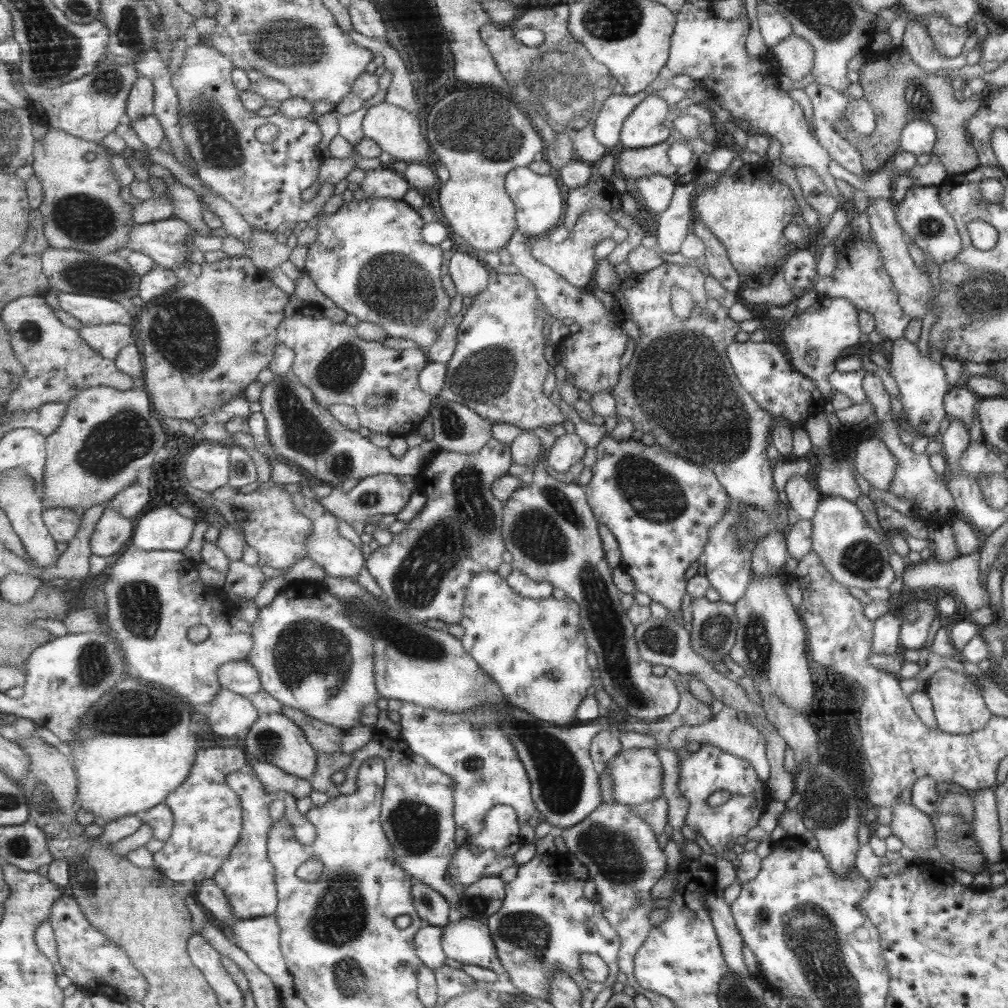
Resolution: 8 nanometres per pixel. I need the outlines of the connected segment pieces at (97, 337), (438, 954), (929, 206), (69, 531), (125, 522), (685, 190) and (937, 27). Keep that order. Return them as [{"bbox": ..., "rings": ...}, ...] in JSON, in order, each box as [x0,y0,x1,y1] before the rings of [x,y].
[{"bbox":[82,324,134,359],"rings":[[[126,324],[83,325],[82,336],[105,357],[117,359],[120,353],[134,344],[134,326]]]},{"bbox":[416,923,450,971],"rings":[[[426,923],[416,937],[419,955],[426,966],[437,971],[450,963],[450,958],[444,948],[444,933],[446,927]]]},{"bbox":[894,186,962,266],"rings":[[[912,186],[900,203],[894,202],[894,213],[898,225],[904,229],[906,240],[914,241],[922,249],[924,256],[931,256],[939,266],[962,252],[960,233],[952,215],[940,202],[939,187]]]},{"bbox":[45,507,83,542],"rings":[[[50,507],[45,512],[48,529],[59,542],[72,542],[80,532],[83,520],[73,508]]]},{"bbox":[92,507,136,559],"rings":[[[111,507],[100,520],[92,539],[93,552],[98,556],[112,559],[122,552],[130,540],[135,539],[136,526],[130,518],[125,518]]]},{"bbox":[656,184,694,252],"rings":[[[694,184],[677,185],[671,198],[671,203],[660,214],[657,229],[656,252],[679,252],[682,243],[688,235],[690,220],[692,220],[692,190]]]},{"bbox":[924,15,972,58],"rings":[[[930,15],[924,19],[935,50],[946,58],[962,55],[966,40],[972,35],[969,26],[953,26],[942,16]]]}]

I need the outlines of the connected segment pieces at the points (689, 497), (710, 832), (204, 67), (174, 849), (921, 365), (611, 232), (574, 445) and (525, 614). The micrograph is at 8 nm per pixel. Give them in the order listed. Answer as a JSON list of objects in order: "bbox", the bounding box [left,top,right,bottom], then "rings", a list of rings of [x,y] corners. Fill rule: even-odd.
[{"bbox":[583,435,729,611],"rings":[[[604,435],[604,438],[600,439],[600,443],[597,446],[597,460],[591,469],[592,480],[589,484],[584,485],[583,488],[586,490],[589,504],[591,504],[597,520],[601,524],[608,526],[608,529],[616,536],[621,549],[620,552],[622,552],[621,567],[627,574],[630,574],[638,591],[645,592],[650,596],[651,600],[663,604],[669,611],[678,611],[682,608],[682,598],[687,592],[687,579],[690,573],[693,572],[697,559],[705,552],[705,545],[708,542],[710,530],[720,521],[725,509],[728,507],[729,497],[717,476],[710,468],[694,464],[691,460],[682,458],[675,452],[658,444],[647,446],[642,441],[632,438],[616,439],[612,436],[610,437],[610,435]]]},{"bbox":[678,744,770,860],"rings":[[[710,744],[701,745],[697,752],[684,760],[680,759],[678,790],[690,802],[685,822],[687,832],[698,830],[706,842],[716,849],[718,860],[724,858],[726,845],[732,838],[744,836],[757,826],[770,800],[766,782],[757,776],[751,762]],[[716,791],[728,791],[730,795],[720,806],[712,807],[708,804],[708,798]]]},{"bbox":[173,41,340,233],"rings":[[[201,41],[198,45],[188,48],[185,61],[173,78],[174,87],[179,91],[181,98],[184,138],[190,146],[194,162],[199,166],[199,178],[239,208],[256,228],[264,231],[280,233],[290,222],[310,222],[316,216],[323,216],[324,206],[328,204],[332,195],[340,191],[340,187],[326,182],[322,184],[316,197],[311,201],[304,200],[304,190],[312,188],[318,182],[325,162],[319,154],[325,137],[319,121],[311,117],[290,118],[281,111],[264,117],[248,110],[243,101],[243,92],[235,84],[233,78],[235,71],[236,66],[232,58]],[[272,123],[280,128],[280,135],[272,144],[264,144],[258,140],[256,132],[260,126]]]},{"bbox":[156,746,252,882],"rings":[[[245,746],[200,748],[190,778],[168,797],[176,816],[172,839],[156,853],[158,868],[176,882],[215,878],[240,842],[245,829],[245,808],[240,793],[228,778],[252,761]]]},{"bbox":[888,337,951,436],"rings":[[[906,337],[893,341],[892,351],[888,353],[890,375],[895,379],[895,387],[899,388],[898,398],[903,405],[902,417],[908,420],[914,430],[924,436],[934,436],[939,432],[940,422],[948,418],[944,410],[943,396],[951,386],[948,385],[946,372],[940,363],[932,361],[930,356],[924,356],[917,343],[912,343]]]},{"bbox":[533,208,628,286],"rings":[[[588,208],[586,212],[580,214],[580,220],[576,224],[576,228],[571,231],[571,236],[558,244],[552,240],[550,235],[537,238],[534,246],[533,253],[538,260],[549,264],[555,268],[560,274],[563,274],[572,284],[576,286],[590,285],[590,280],[594,278],[596,272],[596,260],[594,260],[594,244],[598,244],[600,240],[610,238],[616,243],[621,243],[628,236],[626,228],[622,228],[610,214],[600,210],[600,208]]]},{"bbox":[547,433,587,473],"rings":[[[566,433],[548,453],[547,463],[554,469],[569,473],[576,462],[584,457],[587,445],[577,433]]]},{"bbox":[461,572,594,726],"rings":[[[484,572],[476,576],[472,587],[468,589],[461,625],[466,631],[463,642],[468,652],[476,657],[484,670],[488,670],[490,676],[498,680],[510,703],[555,725],[570,726],[579,723],[580,703],[586,698],[586,692],[594,682],[592,670],[586,662],[588,642],[582,628],[579,602],[569,596],[560,600],[555,597],[534,599],[522,596],[500,572]]]}]

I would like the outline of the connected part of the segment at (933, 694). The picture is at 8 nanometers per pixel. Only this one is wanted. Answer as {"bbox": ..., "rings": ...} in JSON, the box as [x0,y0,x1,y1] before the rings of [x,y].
{"bbox":[924,668,993,734],"rings":[[[942,668],[935,672],[930,679],[926,680],[924,688],[931,698],[939,728],[950,734],[970,734],[984,728],[990,721],[993,714],[988,710],[980,690],[975,678],[954,672],[949,668]]]}

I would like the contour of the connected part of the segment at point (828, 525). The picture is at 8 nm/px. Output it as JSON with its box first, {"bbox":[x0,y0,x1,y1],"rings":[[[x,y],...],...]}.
{"bbox":[812,496,896,588],"rings":[[[825,496],[817,507],[813,525],[812,550],[818,554],[822,565],[840,584],[850,588],[889,588],[896,580],[890,567],[890,556],[886,544],[871,528],[864,514],[854,502],[840,496]]]}

